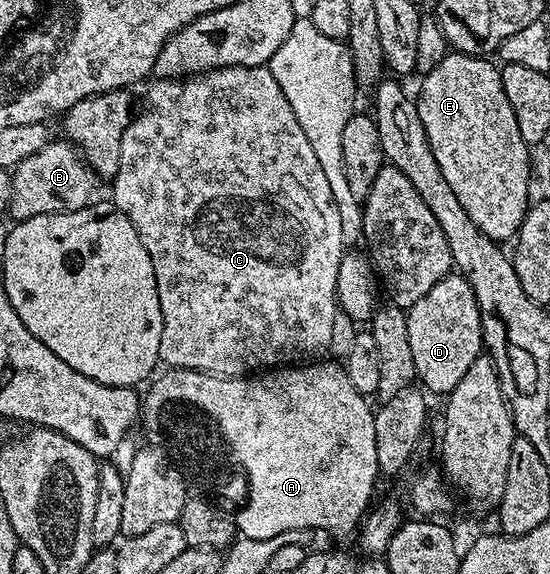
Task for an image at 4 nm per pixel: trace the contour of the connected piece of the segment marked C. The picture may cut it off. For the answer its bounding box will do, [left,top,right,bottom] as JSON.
[111,66,343,377]

